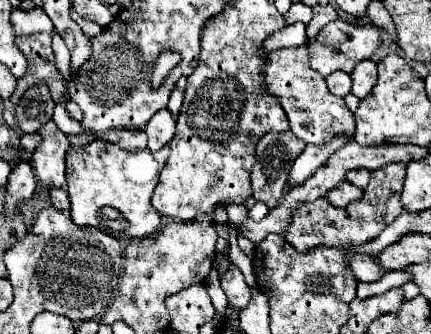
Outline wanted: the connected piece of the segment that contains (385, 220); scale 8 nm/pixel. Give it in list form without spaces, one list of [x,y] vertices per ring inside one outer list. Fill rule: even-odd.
[[[388,164],[382,166],[380,170],[372,172],[372,178],[364,190],[364,196],[348,204],[346,208],[336,208],[332,206],[324,197],[316,199],[313,203],[304,203],[292,212],[292,222],[282,234],[282,238],[300,254],[306,254],[308,250],[316,246],[336,246],[336,248],[356,248],[362,246],[364,242],[370,242],[376,238],[396,216],[404,212],[402,202],[400,202],[400,192],[404,186],[404,174],[406,174],[406,164]],[[320,230],[332,230],[332,232],[320,232]]]

